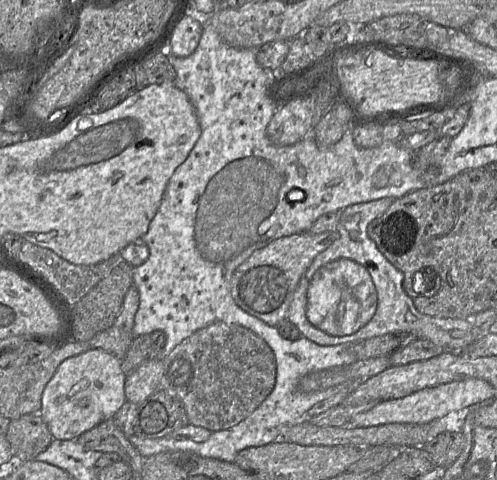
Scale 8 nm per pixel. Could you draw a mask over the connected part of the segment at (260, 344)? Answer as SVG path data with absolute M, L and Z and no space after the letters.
M217 322L204 327L184 339L163 359L163 375L160 388L174 393L185 406L189 423L206 428L212 432L229 429L248 417L272 392L277 375L275 355L269 345L251 330L236 324Z

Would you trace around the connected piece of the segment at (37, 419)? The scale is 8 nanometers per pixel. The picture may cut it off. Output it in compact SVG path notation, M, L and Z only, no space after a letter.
M26 414L11 420L5 437L22 462L34 460L54 439L40 414Z

